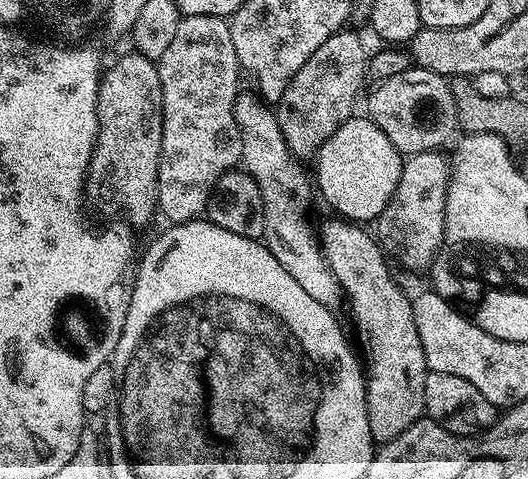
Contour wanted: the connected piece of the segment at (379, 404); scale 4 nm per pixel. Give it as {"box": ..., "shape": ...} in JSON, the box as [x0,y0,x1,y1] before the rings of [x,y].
{"box":[317,217,428,445],"shape":[[[342,217],[330,218],[318,224],[317,238],[325,261],[339,282],[345,307],[351,310],[351,323],[363,346],[361,359],[367,380],[369,429],[372,440],[382,445],[424,418],[423,394],[428,372],[425,353],[421,349],[421,337],[417,337],[411,299],[395,284],[387,268],[388,256],[384,255],[379,240],[366,226]]]}

